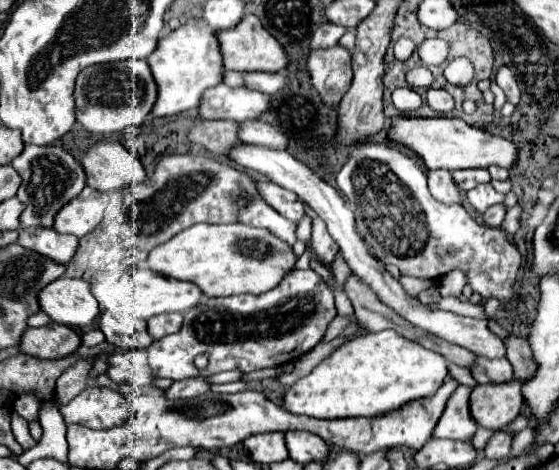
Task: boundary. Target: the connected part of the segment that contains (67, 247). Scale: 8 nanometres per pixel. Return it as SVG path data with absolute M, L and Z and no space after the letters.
M26 228L20 232L18 242L34 250L50 260L56 260L58 264L68 264L78 248L78 238L68 234L58 234L54 228Z

